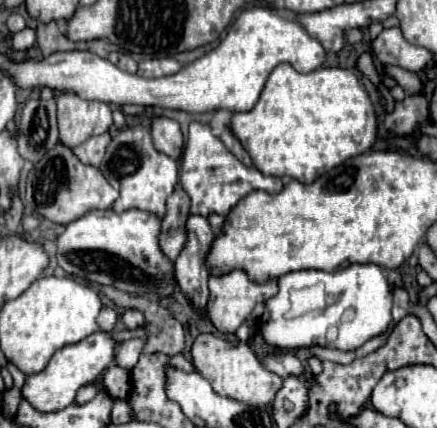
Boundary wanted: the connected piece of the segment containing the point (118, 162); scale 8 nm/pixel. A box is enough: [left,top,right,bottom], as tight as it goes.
[99,126,179,216]

